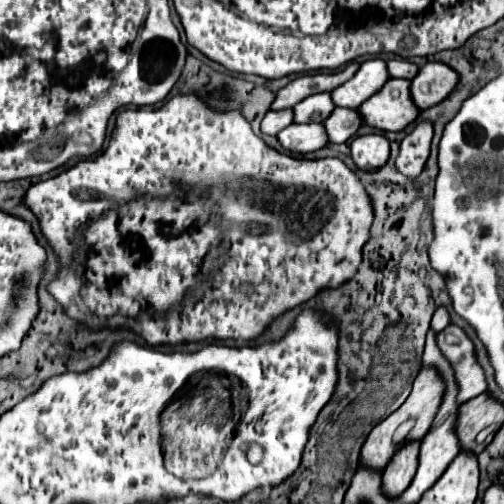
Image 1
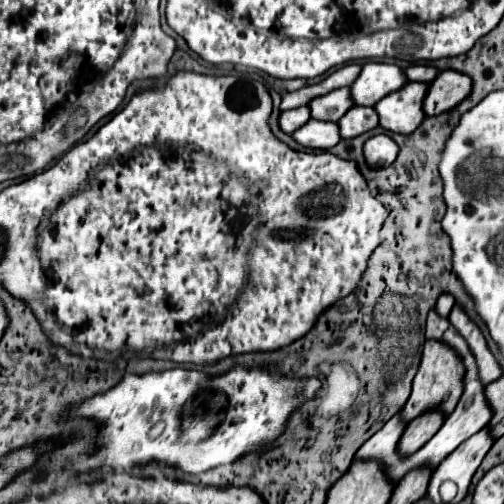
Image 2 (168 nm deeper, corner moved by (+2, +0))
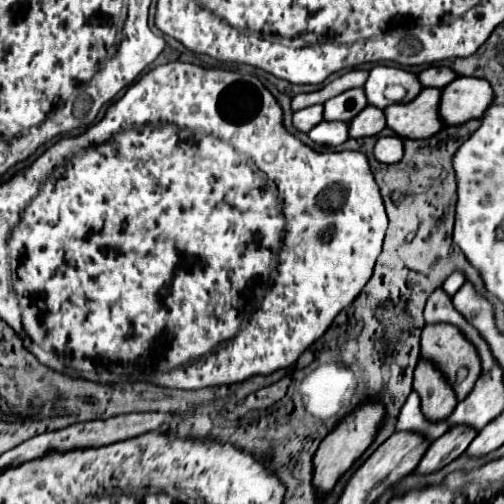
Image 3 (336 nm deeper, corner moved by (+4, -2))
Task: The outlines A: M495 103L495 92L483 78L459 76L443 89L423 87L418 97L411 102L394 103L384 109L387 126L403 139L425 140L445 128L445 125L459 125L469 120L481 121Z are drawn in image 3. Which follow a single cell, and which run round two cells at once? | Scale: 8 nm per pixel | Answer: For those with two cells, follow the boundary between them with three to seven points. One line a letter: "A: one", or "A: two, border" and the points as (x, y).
A: two, border (442, 89), (438, 100), (438, 114), (445, 124)

